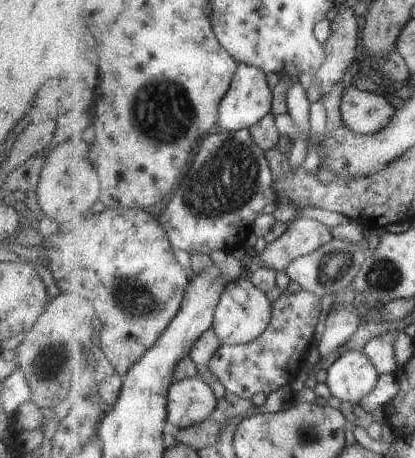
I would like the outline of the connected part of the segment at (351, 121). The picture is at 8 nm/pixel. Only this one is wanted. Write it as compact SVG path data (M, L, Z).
M355 86L344 92L341 110L343 123L359 134L377 134L391 124L398 111L383 94Z

